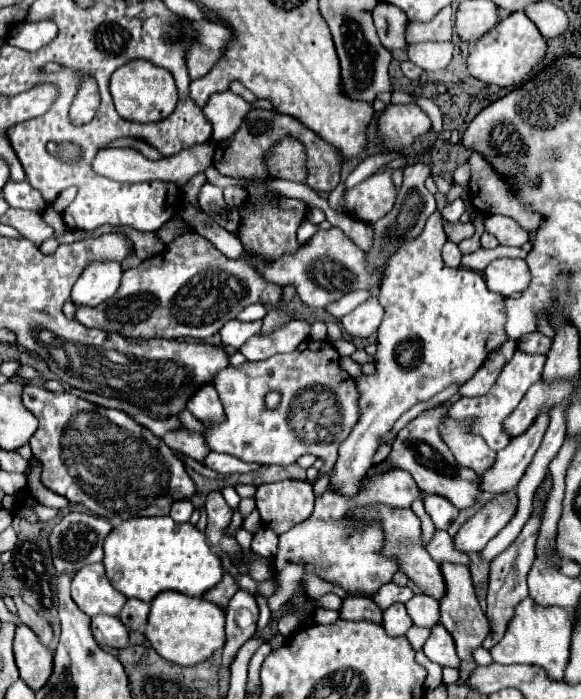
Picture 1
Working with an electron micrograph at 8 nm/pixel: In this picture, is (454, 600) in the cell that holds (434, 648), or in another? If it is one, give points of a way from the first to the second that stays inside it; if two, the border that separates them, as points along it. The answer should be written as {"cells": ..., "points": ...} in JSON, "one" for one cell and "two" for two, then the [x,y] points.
{"cells":"two","points":[[439,623],[451,634],[451,639],[454,639],[455,651],[457,651],[461,662]]}

